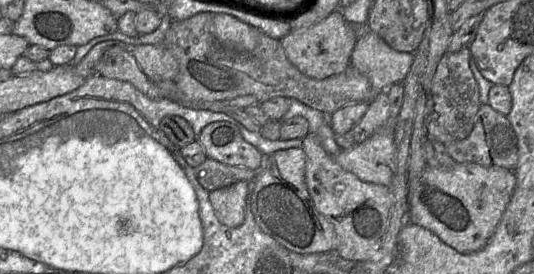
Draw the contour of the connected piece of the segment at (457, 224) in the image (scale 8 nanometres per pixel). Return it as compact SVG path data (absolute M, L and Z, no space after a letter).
M455 163L449 168L426 166L418 180L409 183L408 222L424 227L461 254L481 250L493 235L516 186L514 172L476 163Z

